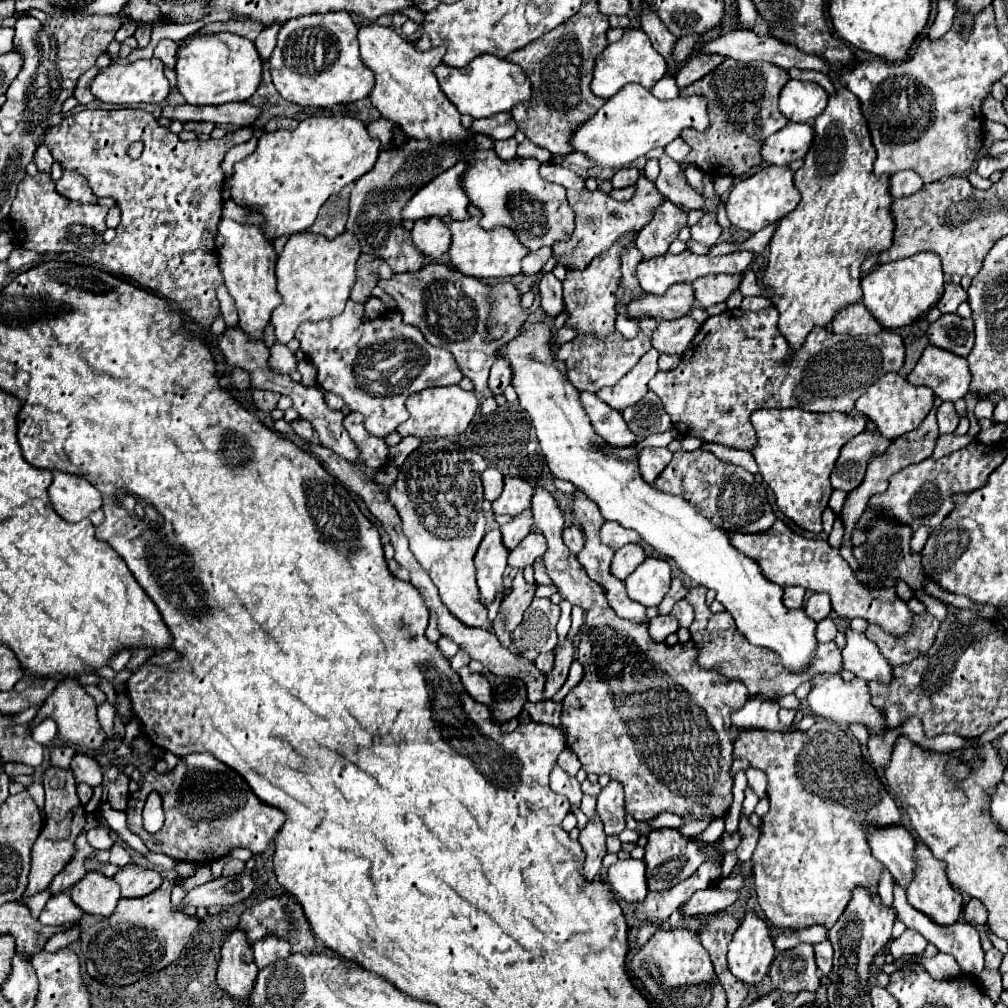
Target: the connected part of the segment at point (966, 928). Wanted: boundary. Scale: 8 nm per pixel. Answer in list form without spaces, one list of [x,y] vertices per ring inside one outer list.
[[[898,885],[894,887],[894,909],[896,909],[896,913],[898,913],[898,919],[900,919],[902,923],[906,923],[906,927],[914,927],[916,931],[920,931],[920,933],[928,939],[928,943],[932,943],[932,945],[938,947],[940,953],[950,953],[950,955],[954,955],[954,959],[958,961],[958,965],[962,967],[964,973],[974,975],[974,977],[980,975],[980,971],[984,969],[984,951],[982,951],[982,947],[980,947],[980,937],[978,937],[976,927],[972,927],[970,923],[956,923],[956,925],[952,925],[952,927],[940,927],[940,925],[932,923],[926,915],[922,915],[922,913],[916,911],[914,907],[910,907],[910,903],[908,903],[908,899],[906,899],[906,891],[904,891],[902,887],[898,887]]]

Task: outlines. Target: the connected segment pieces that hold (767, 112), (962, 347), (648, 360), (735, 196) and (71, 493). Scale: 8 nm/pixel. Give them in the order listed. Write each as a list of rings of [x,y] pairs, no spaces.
[[[726,59],[712,73],[698,83],[692,83],[680,91],[680,95],[704,95],[708,97],[708,113],[712,127],[704,133],[694,129],[682,131],[682,139],[690,145],[690,153],[680,163],[682,171],[688,165],[698,167],[710,177],[742,175],[762,163],[762,143],[776,131],[780,131],[788,119],[778,109],[780,89],[790,81],[786,69],[770,63],[738,63]]]
[[[942,315],[928,327],[928,339],[940,349],[968,357],[974,347],[974,321],[958,315]]]
[[[650,349],[614,387],[604,387],[596,395],[616,411],[638,403],[648,391],[648,381],[658,371],[658,355],[656,349]]]
[[[772,165],[772,167],[766,167],[758,173],[754,173],[748,179],[740,181],[726,199],[726,215],[728,215],[730,223],[734,227],[738,227],[740,231],[756,233],[770,223],[778,223],[782,217],[786,217],[790,211],[794,211],[796,205],[800,203],[800,193],[794,187],[792,175],[794,173],[788,167]]]
[[[54,471],[48,495],[54,511],[66,521],[82,521],[102,507],[102,495],[94,491],[94,485],[78,475],[62,471]]]

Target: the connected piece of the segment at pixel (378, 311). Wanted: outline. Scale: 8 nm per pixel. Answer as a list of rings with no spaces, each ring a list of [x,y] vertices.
[[[372,297],[372,299],[370,299],[366,305],[364,305],[364,317],[362,317],[362,319],[372,321],[372,319],[380,317],[384,311],[386,311],[384,303],[382,303],[378,297]]]

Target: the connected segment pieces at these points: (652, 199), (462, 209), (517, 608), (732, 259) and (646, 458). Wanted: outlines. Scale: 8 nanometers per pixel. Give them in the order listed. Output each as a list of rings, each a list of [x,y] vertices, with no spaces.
[[[544,163],[540,167],[540,175],[546,181],[554,181],[568,191],[568,203],[576,213],[576,227],[574,227],[572,239],[566,243],[556,243],[552,247],[554,255],[560,257],[560,263],[564,263],[570,269],[584,269],[596,255],[608,251],[620,235],[642,229],[642,225],[646,225],[648,219],[652,219],[654,211],[662,205],[662,201],[666,201],[666,197],[660,195],[658,189],[654,187],[654,183],[648,181],[644,175],[638,179],[636,195],[628,203],[618,203],[616,199],[612,199],[610,195],[606,195],[602,191],[594,191],[594,193],[588,191],[584,185],[584,179],[580,175],[576,175],[574,171],[566,169],[566,167],[554,165],[554,163]]]
[[[458,163],[450,171],[444,171],[428,185],[424,185],[414,199],[402,211],[404,219],[422,219],[422,217],[452,217],[452,219],[468,219],[466,191],[462,191],[462,183],[458,183],[458,175],[466,171],[466,163]]]
[[[522,571],[516,573],[512,593],[502,601],[502,609],[500,609],[500,613],[506,617],[508,631],[514,631],[518,627],[518,623],[522,621],[526,609],[530,607],[530,603],[534,599],[536,587],[538,587],[536,583],[526,583],[526,579],[522,577]]]
[[[684,251],[680,255],[666,253],[662,257],[654,257],[654,259],[642,261],[638,265],[638,281],[640,281],[640,287],[646,293],[662,295],[662,293],[666,293],[666,289],[670,285],[676,285],[676,283],[692,283],[694,279],[698,279],[702,275],[708,275],[708,273],[744,273],[752,259],[754,259],[754,253],[752,251],[734,251],[734,253],[728,253],[728,255],[720,255],[720,257],[696,255],[692,251]]]
[[[646,447],[640,451],[640,471],[642,471],[642,477],[644,481],[648,483],[654,483],[660,475],[660,471],[670,463],[672,459],[672,453],[662,447],[662,449],[656,449],[656,447]]]

